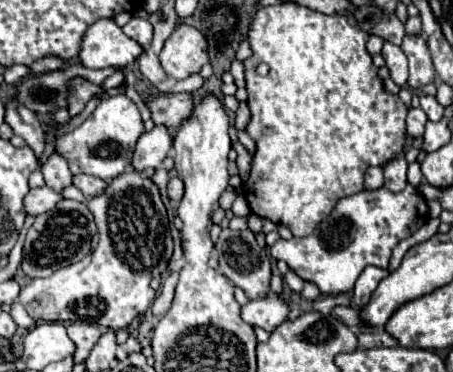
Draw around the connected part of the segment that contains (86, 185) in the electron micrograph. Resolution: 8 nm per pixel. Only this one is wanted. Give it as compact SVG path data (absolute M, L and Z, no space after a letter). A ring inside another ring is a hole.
M79 174L73 178L73 184L85 194L85 198L93 198L97 194L101 194L109 184L101 178L95 178L95 176L87 176L87 174Z

